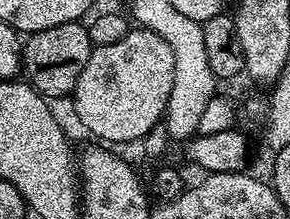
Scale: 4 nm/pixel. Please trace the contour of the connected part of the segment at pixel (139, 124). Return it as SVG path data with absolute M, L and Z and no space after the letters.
M133 27L123 39L98 45L91 51L71 102L82 127L94 133L98 142L121 147L117 145L140 142L151 127L162 124L167 99L171 99L171 83L175 83L175 55L171 55L171 47L150 29Z

